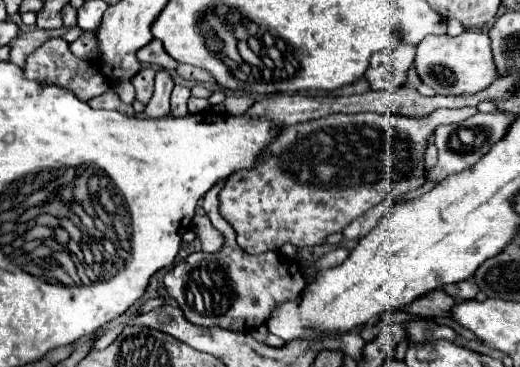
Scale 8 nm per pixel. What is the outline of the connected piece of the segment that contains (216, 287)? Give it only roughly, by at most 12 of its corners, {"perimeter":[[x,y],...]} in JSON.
{"perimeter":[[219,214],[215,254],[189,254],[163,282],[189,322],[247,332],[299,298],[297,260],[251,256]]}

